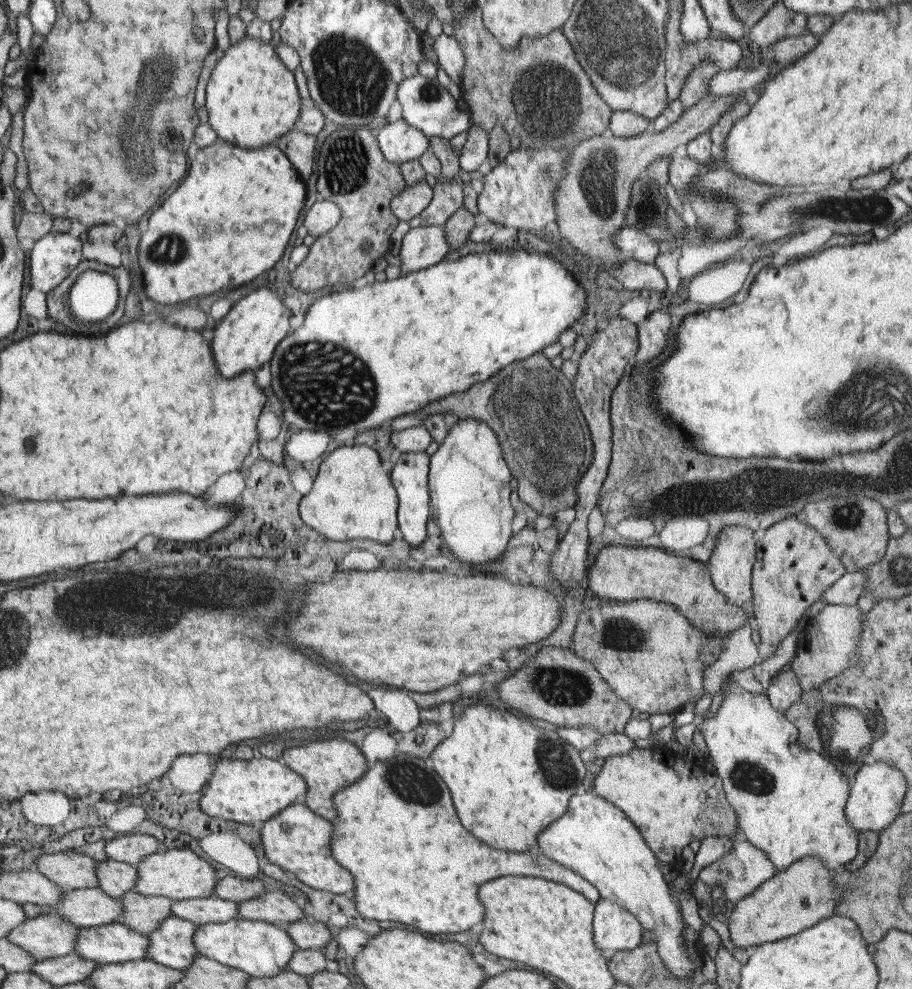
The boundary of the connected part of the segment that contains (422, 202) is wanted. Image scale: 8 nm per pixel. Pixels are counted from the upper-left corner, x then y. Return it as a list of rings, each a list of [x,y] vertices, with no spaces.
[[[424,180],[412,186],[406,186],[400,194],[397,194],[391,200],[391,211],[399,221],[409,221],[414,216],[418,216],[432,199],[433,188]]]

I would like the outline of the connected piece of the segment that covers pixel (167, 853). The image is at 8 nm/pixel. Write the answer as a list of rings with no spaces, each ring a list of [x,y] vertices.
[[[189,848],[161,849],[150,856],[145,856],[136,866],[139,868],[139,880],[133,890],[146,896],[165,896],[175,901],[208,898],[213,896],[215,886],[219,882],[213,865]]]

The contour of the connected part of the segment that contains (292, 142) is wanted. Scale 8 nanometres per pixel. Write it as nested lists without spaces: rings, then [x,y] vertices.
[[[291,130],[276,140],[281,151],[294,160],[294,168],[302,172],[302,180],[308,180],[314,170],[314,152],[316,152],[316,136]]]

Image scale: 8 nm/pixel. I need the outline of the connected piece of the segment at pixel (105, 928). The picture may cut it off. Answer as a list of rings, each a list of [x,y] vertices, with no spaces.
[[[120,922],[83,928],[74,954],[102,965],[146,959],[150,937]]]

